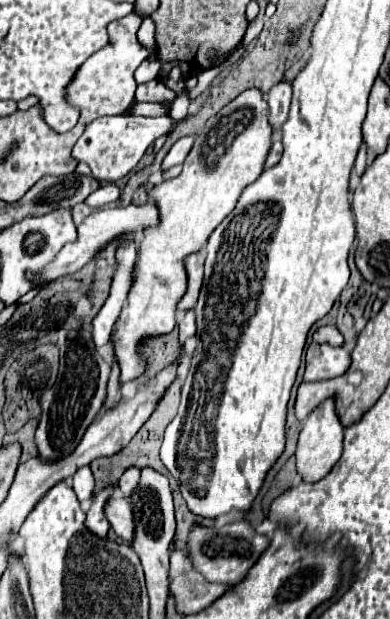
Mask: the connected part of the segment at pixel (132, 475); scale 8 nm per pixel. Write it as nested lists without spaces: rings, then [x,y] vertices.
[[[130,466],[130,468],[124,470],[124,474],[120,476],[120,482],[118,482],[120,490],[124,492],[124,496],[130,496],[130,492],[134,490],[134,486],[138,484],[138,478],[140,478],[140,470],[138,468]]]

